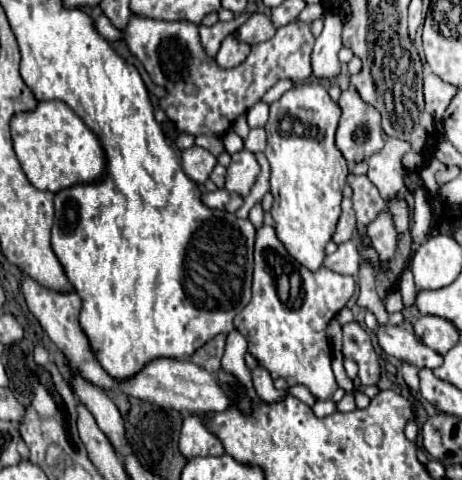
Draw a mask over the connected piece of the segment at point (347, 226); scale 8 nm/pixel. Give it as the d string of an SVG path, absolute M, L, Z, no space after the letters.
M344 198L342 216L338 220L338 226L336 226L336 232L334 232L332 240L336 244L342 244L342 242L346 242L354 236L354 230L356 230L356 218L354 218L354 210L352 210L352 200Z

